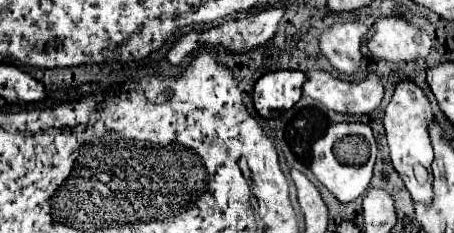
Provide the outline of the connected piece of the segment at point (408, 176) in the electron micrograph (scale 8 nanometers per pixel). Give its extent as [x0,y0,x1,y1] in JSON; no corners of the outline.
[383,81,433,207]

